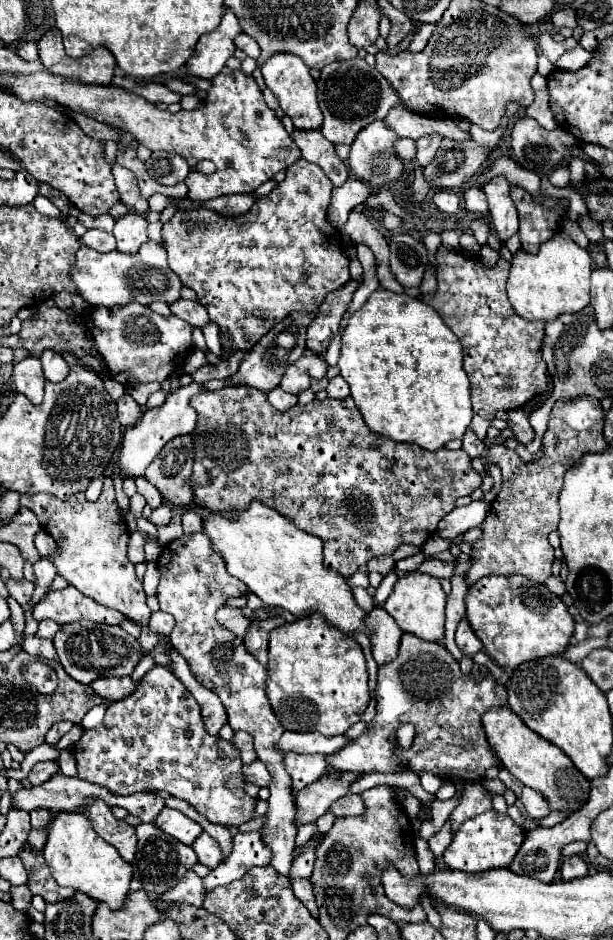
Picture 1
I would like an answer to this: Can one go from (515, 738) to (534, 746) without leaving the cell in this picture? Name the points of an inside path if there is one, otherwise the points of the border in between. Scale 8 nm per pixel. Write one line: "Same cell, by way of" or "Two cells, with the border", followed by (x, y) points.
Same cell, by way of (525, 743)

